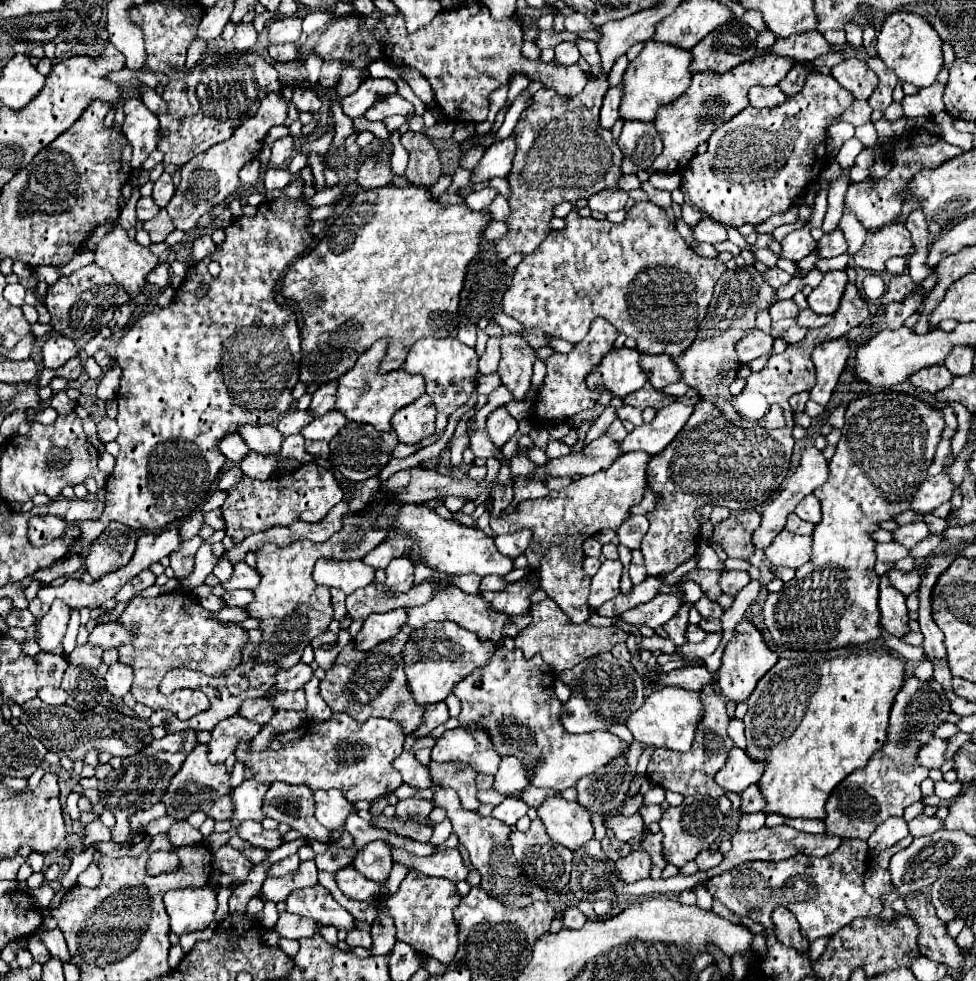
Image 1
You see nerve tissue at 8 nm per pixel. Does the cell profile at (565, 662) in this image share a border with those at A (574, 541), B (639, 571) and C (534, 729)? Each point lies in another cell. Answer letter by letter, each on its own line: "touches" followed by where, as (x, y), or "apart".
A: touches (564, 612)
B: apart
C: touches (535, 655)

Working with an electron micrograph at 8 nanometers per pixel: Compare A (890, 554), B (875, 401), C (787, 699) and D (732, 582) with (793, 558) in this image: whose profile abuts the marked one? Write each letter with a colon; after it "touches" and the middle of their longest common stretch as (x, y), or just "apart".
A: apart
B: touches (810, 554)
C: apart
D: apart

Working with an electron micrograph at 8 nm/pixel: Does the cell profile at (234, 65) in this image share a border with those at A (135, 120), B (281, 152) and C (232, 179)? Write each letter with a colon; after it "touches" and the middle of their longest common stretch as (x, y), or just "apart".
A: touches (159, 130)
B: apart
C: touches (234, 130)

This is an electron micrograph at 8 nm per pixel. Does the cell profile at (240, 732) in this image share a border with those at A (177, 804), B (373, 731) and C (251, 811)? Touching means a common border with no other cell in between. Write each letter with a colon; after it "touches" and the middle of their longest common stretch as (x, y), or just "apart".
A: touches (208, 758)
B: touches (238, 742)
C: apart

